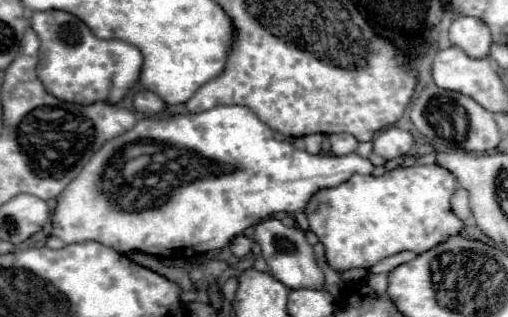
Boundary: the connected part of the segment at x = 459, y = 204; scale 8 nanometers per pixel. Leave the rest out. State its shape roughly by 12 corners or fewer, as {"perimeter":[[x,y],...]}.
{"perimeter":[[457,188],[451,198],[453,212],[471,222],[469,192]]}

